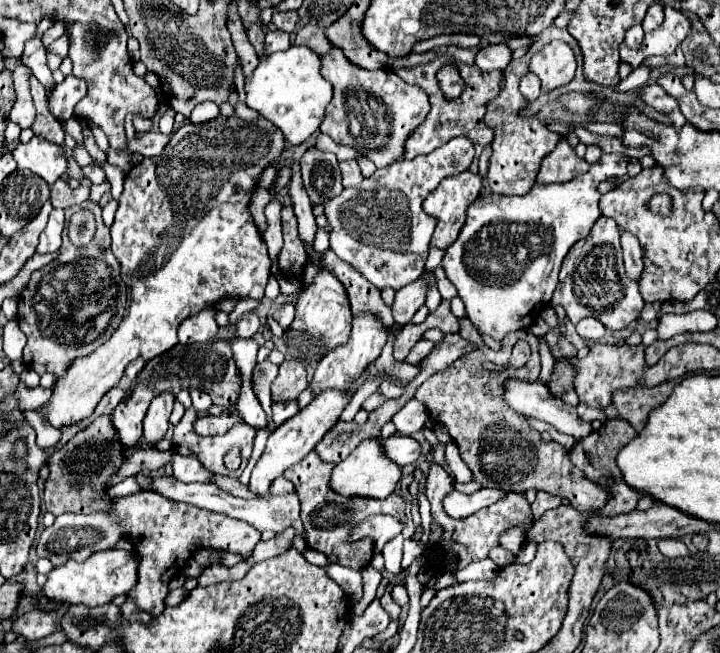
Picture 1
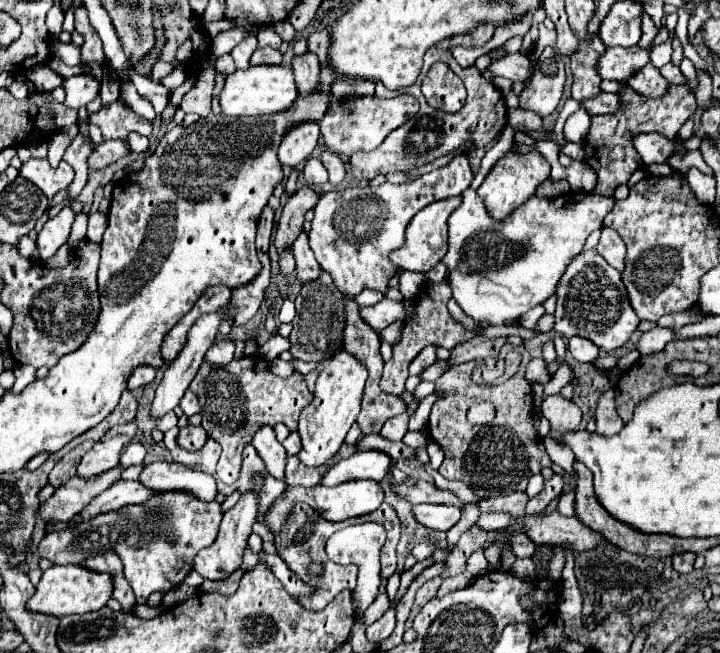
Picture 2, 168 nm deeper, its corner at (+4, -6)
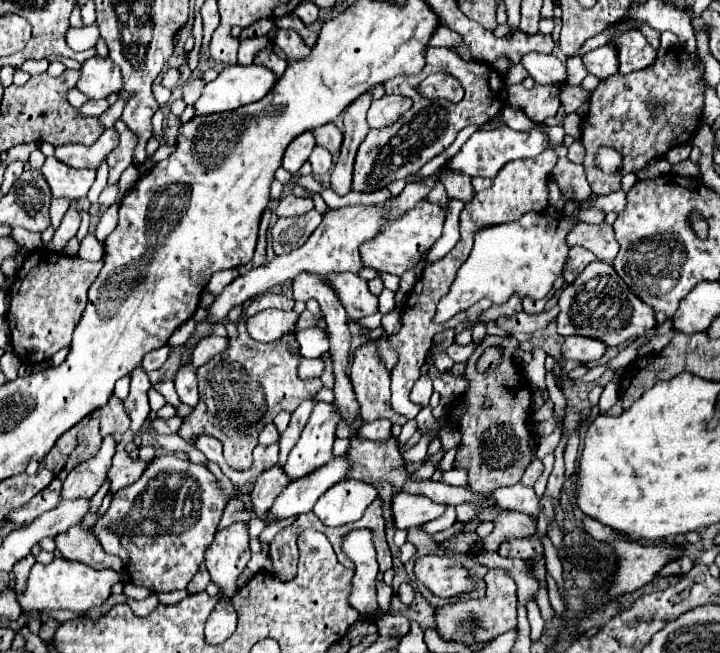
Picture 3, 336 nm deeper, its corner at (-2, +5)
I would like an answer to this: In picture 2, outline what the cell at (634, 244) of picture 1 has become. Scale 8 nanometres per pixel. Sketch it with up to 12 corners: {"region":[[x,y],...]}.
{"region":[[611,227],[601,229],[599,245],[607,263],[625,271],[625,243]]}

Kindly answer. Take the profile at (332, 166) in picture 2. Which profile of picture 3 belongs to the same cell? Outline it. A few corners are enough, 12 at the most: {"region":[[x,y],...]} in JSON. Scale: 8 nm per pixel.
{"region":[[333,122],[313,130],[315,142],[339,152],[343,134]]}

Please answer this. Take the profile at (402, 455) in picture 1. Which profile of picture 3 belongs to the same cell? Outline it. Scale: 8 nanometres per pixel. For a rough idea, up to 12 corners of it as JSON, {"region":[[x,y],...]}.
{"region":[[347,458],[295,480],[269,514],[285,520],[311,512],[319,496],[347,474]]}

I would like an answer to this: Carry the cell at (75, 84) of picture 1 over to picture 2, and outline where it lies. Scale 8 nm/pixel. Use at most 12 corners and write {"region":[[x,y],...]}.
{"region":[[91,75],[63,81],[65,107],[79,109],[99,93]]}

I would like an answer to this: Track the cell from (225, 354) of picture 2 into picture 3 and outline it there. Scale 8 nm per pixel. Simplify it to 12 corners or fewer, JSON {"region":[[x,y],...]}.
{"region":[[221,336],[199,340],[191,354],[191,366],[197,370],[215,354],[227,348],[229,340]]}

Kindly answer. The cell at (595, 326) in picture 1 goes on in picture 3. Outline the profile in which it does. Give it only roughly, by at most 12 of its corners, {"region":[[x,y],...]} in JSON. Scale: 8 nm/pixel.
{"region":[[569,336],[561,358],[589,364],[605,354],[601,340]]}

